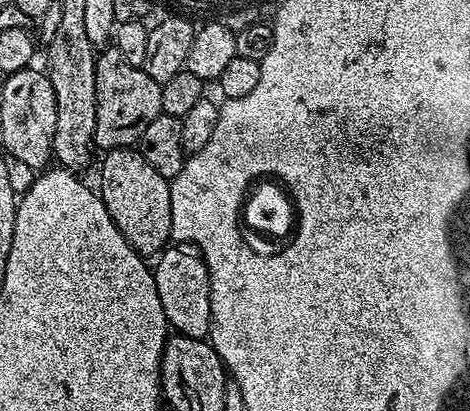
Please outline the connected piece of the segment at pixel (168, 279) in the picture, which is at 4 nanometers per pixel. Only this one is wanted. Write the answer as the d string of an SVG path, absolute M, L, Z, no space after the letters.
M184 247L165 248L155 258L152 274L158 287L158 299L162 299L162 311L166 311L169 326L187 337L207 338L212 332L210 275L199 252L189 251Z

